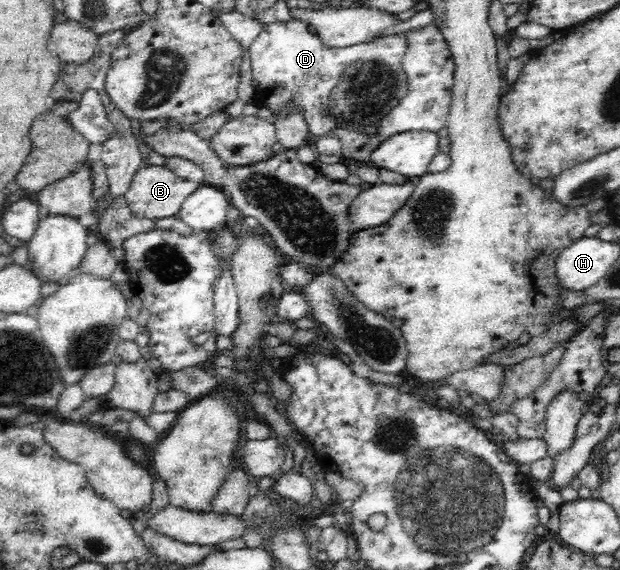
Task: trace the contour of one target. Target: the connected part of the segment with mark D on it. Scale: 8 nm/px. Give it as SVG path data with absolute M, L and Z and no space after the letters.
M279 20L276 22L271 22L269 24L264 24L262 30L257 34L257 37L252 41L250 45L250 59L251 59L251 67L252 67L252 78L254 81L257 81L256 93L255 97L255 105L262 107L266 106L271 111L271 116L269 116L269 121L273 122L274 125L274 117L276 113L279 111L280 107L292 106L292 103L297 100L297 106L299 106L299 110L303 113L303 118L307 122L307 129L309 130L309 141L314 140L315 138L323 137L330 133L331 130L335 128L345 128L349 129L354 125L369 125L369 123L373 123L373 121L377 121L381 116L385 115L390 109L403 97L405 97L405 93L409 91L409 84L406 73L402 70L401 58L405 53L405 50L408 47L407 44L406 32L396 33L394 35L387 36L379 36L371 41L365 43L359 43L357 45L351 45L351 47L339 48L337 49L327 49L322 41L319 39L319 36L316 34L311 34L309 31L309 26L306 23L303 23L299 20L289 20L283 21Z

